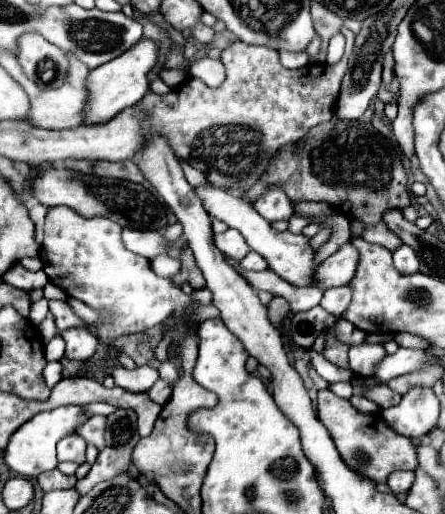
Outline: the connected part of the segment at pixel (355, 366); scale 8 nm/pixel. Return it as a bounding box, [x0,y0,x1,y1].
[351,343,385,377]

